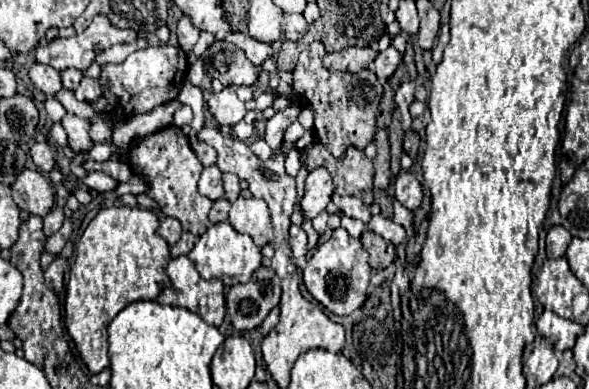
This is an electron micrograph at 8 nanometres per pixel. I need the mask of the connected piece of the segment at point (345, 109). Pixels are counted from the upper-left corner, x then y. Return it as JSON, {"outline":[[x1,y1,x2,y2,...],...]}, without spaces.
{"outline":[[321,42,309,44,299,54,299,62,293,70,293,88,314,112,314,129,318,140,337,160,341,160,349,146,365,150,365,146,373,142,373,136,377,132,375,116,381,102,383,86,371,70,363,70,359,74,325,70,325,54]]}

